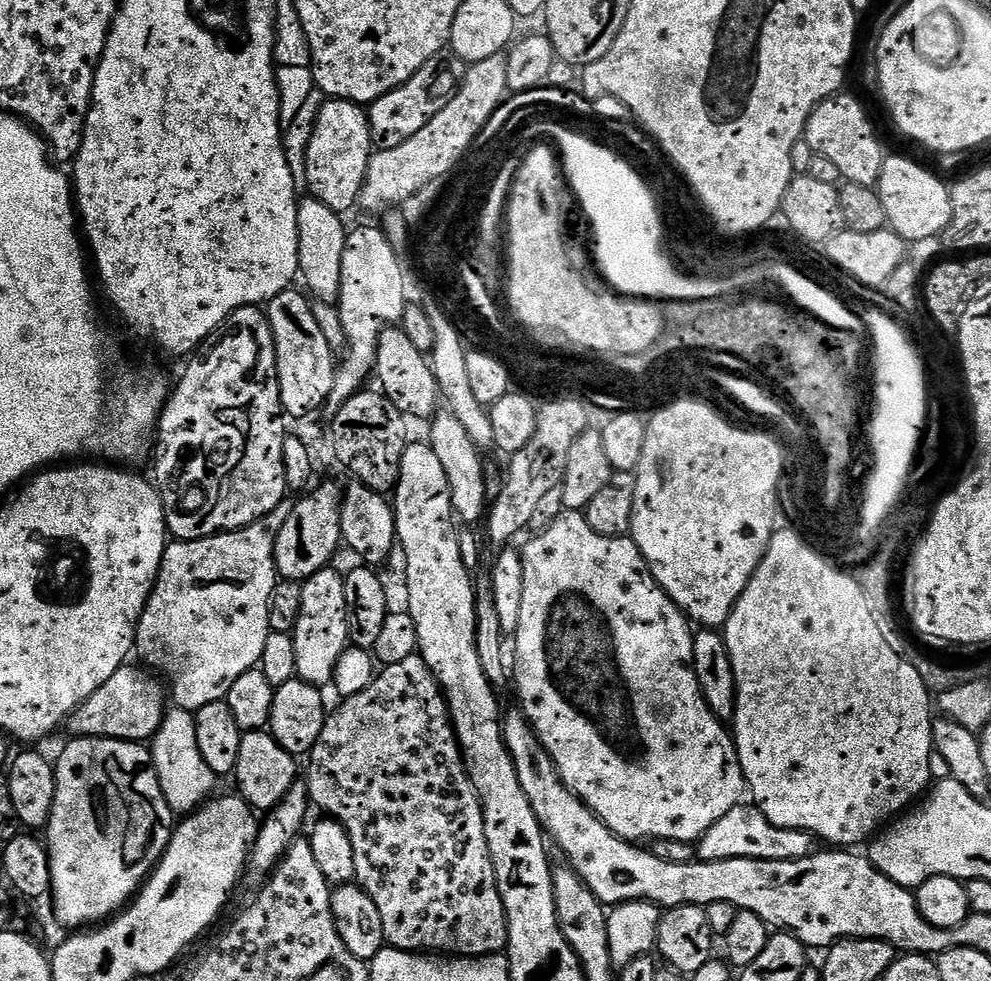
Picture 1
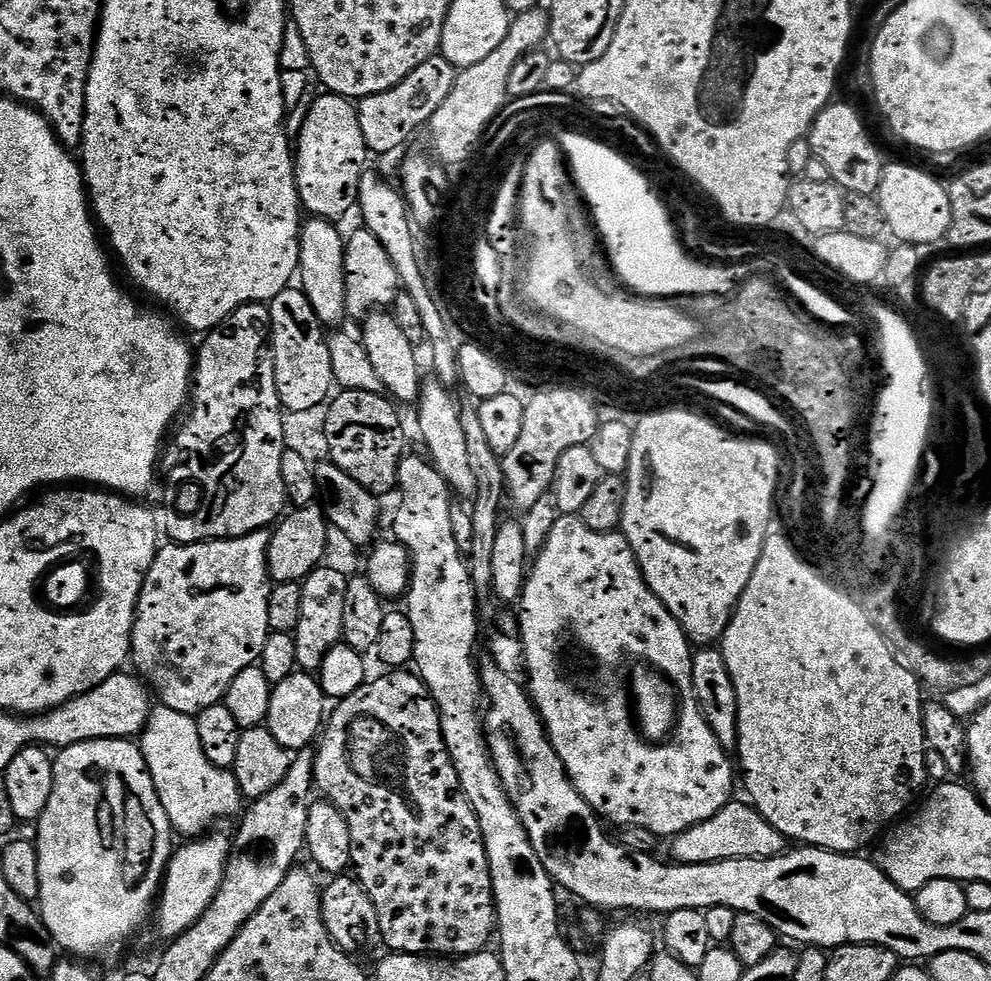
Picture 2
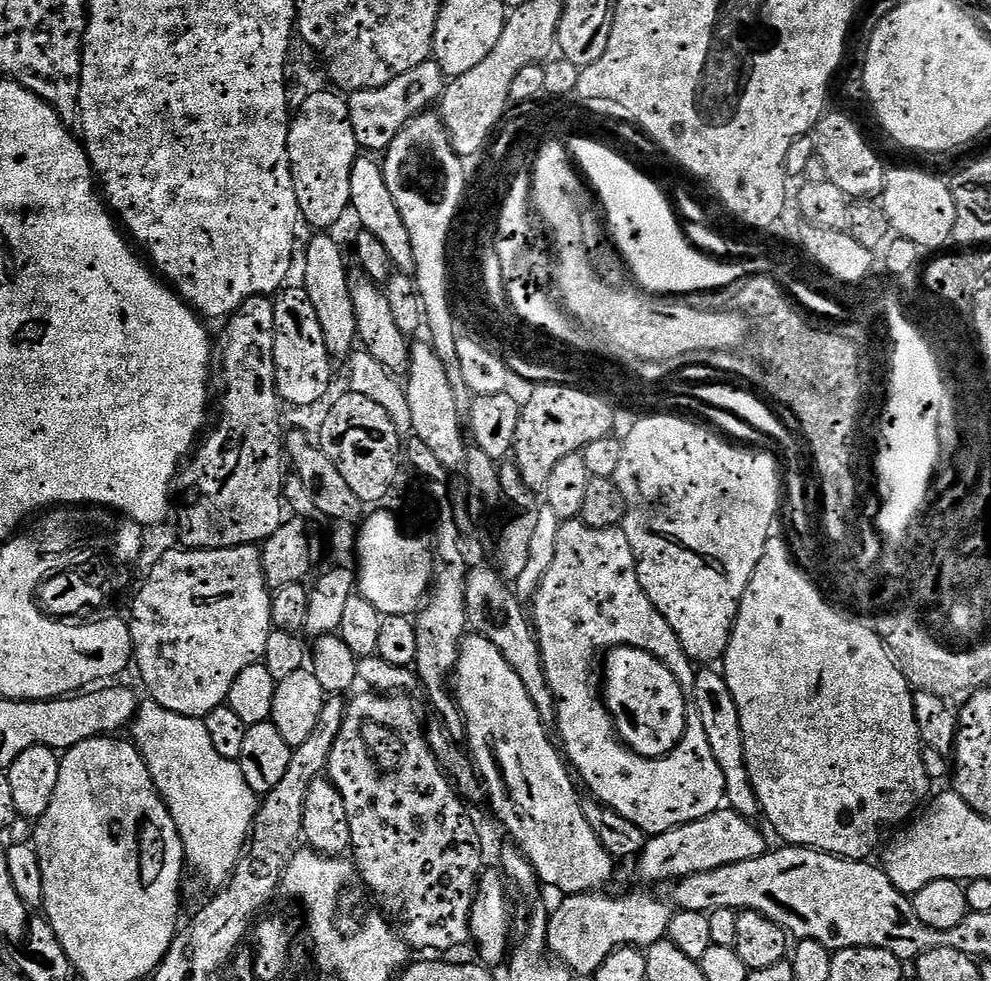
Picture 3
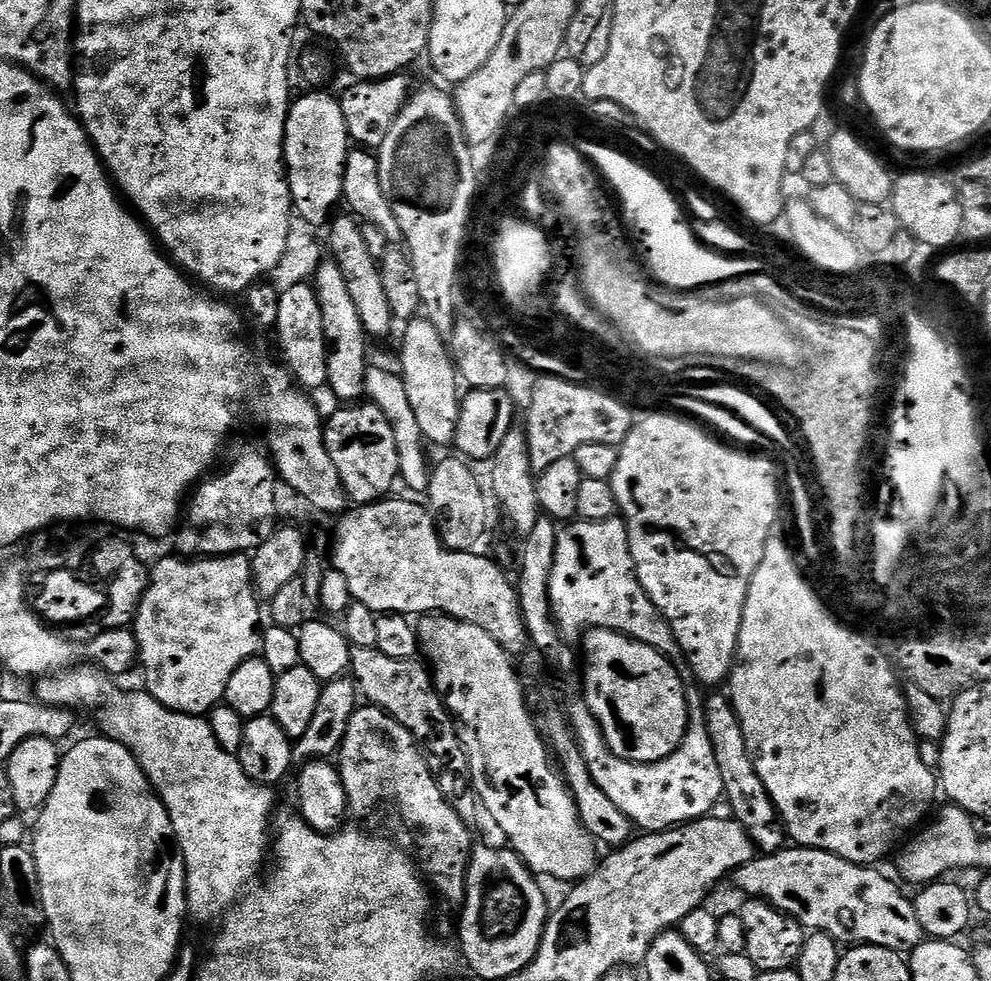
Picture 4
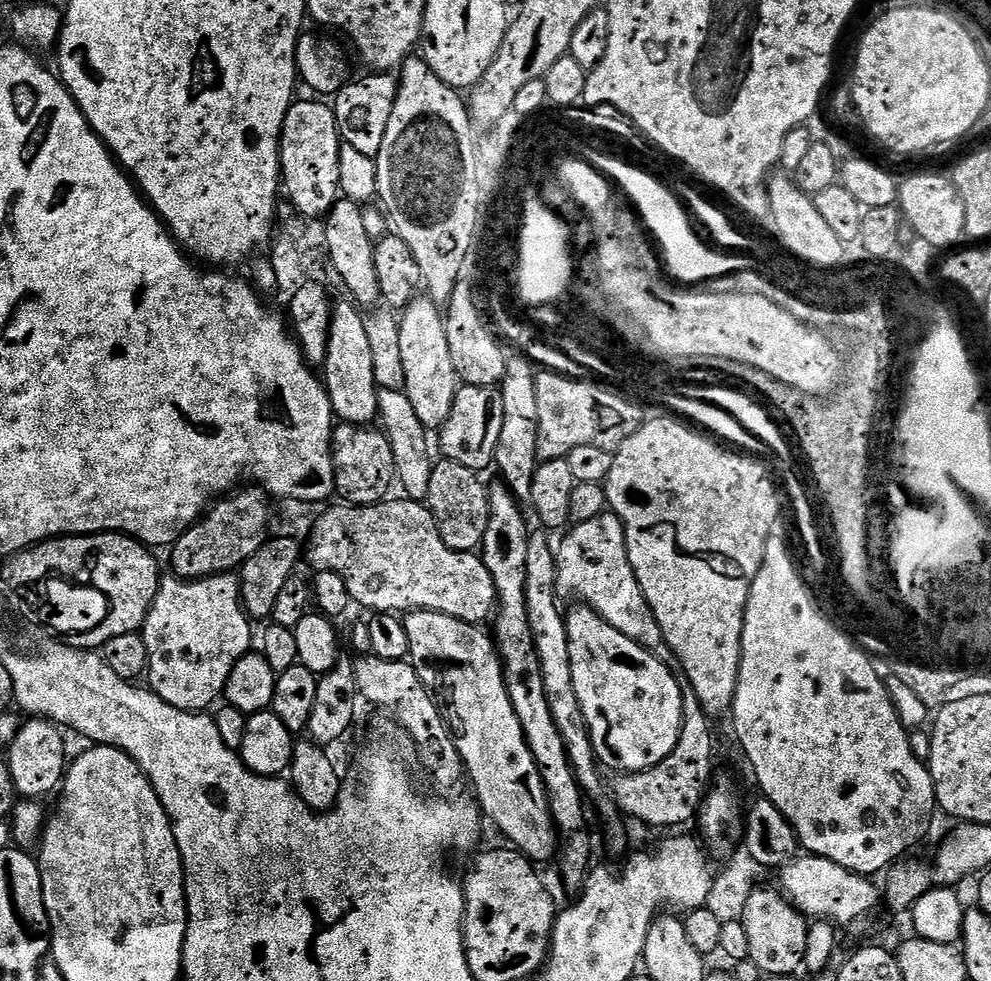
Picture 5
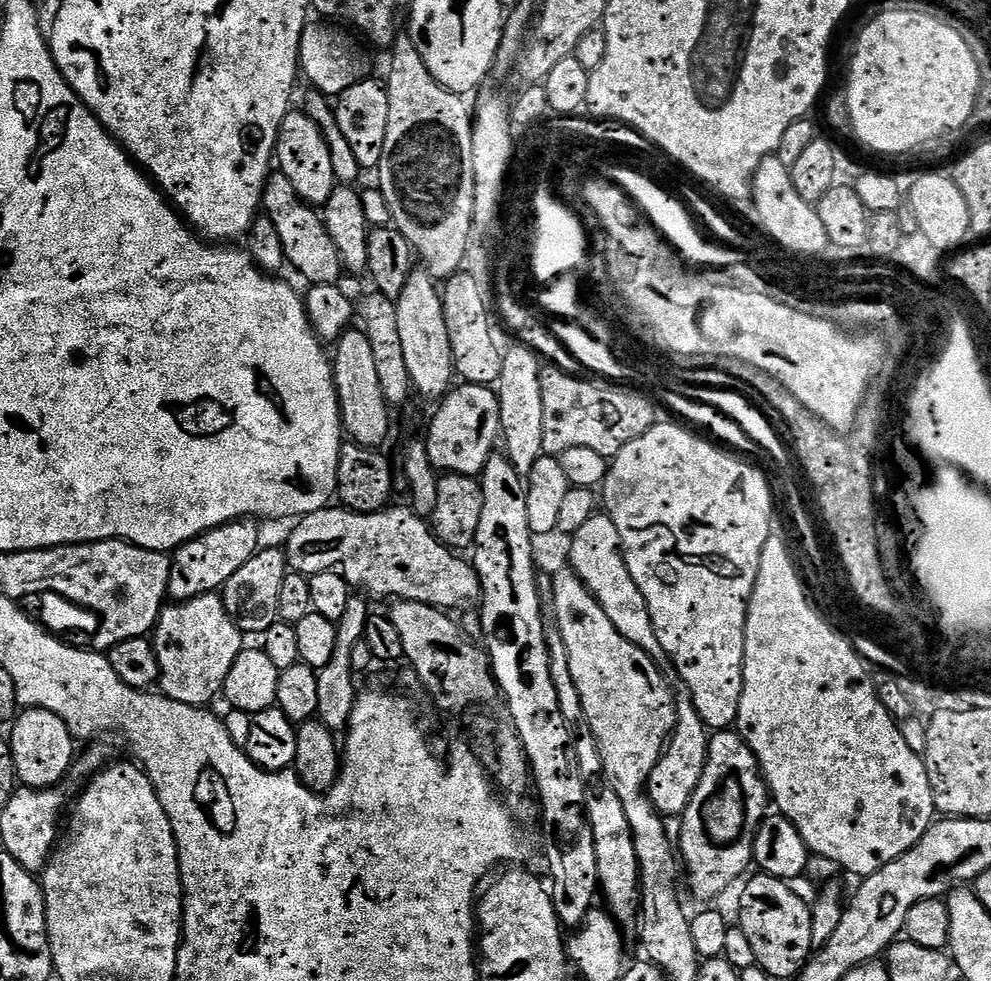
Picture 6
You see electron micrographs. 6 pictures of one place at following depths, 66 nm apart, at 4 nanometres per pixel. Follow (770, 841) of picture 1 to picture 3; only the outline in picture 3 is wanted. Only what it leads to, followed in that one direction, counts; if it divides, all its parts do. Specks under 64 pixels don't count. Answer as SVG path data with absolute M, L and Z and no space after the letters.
M725 806L706 818L678 826L669 832L651 837L638 856L640 872L648 880L679 882L686 876L709 872L738 862L750 862L769 851L768 840L755 828L749 817Z

